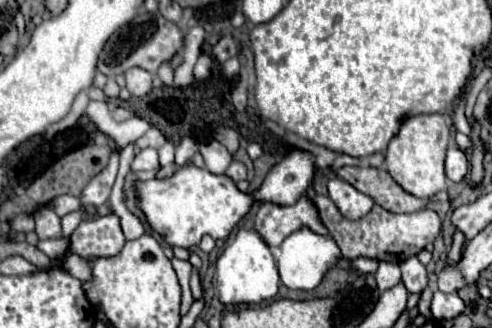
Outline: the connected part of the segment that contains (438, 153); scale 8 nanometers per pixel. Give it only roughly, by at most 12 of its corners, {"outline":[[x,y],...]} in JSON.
{"outline":[[443,114],[403,120],[385,164],[409,194],[447,190]]}

